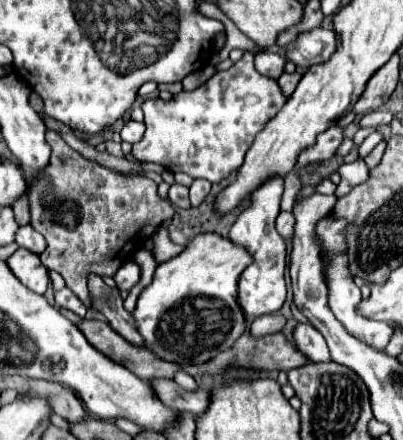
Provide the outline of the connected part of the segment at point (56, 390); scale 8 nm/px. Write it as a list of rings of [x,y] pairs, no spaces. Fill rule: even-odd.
[[[32,379],[30,381],[30,391],[40,391],[40,395],[48,395],[56,415],[64,417],[70,423],[80,423],[88,417],[88,413],[86,413],[82,401],[78,399],[78,395],[72,393],[70,389],[62,387],[62,385]]]

